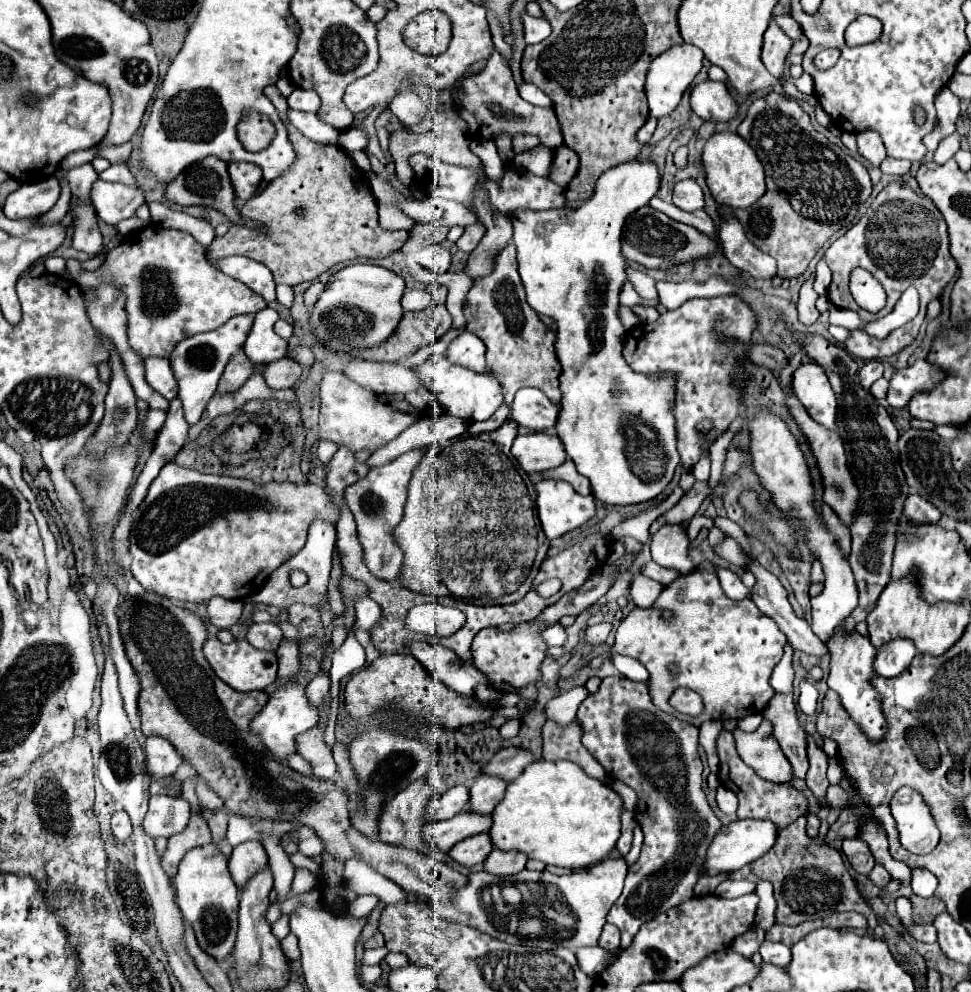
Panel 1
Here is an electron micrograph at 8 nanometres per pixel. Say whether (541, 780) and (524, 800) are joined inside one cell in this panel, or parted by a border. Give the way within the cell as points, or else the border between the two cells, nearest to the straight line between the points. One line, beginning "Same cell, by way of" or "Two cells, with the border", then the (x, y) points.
Same cell, by way of (533, 789)

